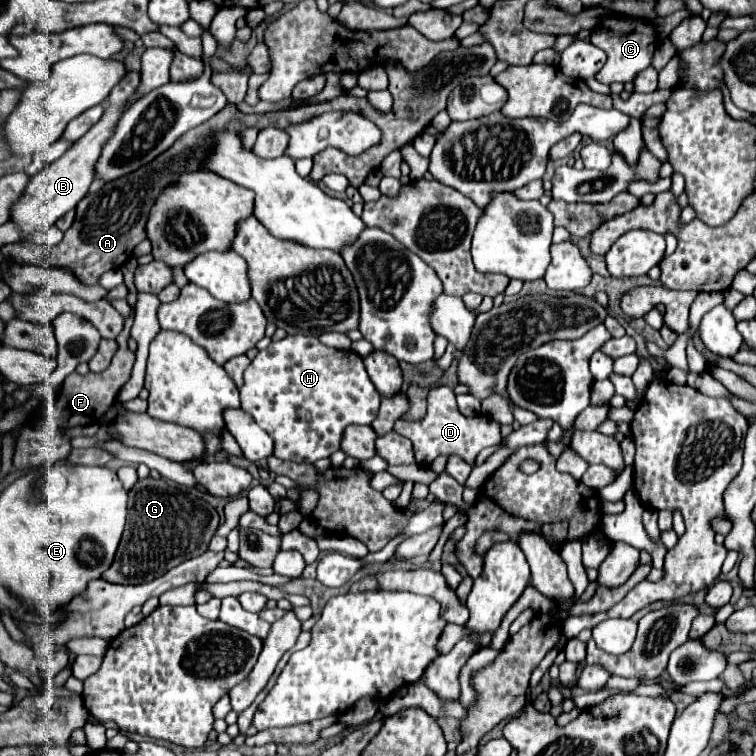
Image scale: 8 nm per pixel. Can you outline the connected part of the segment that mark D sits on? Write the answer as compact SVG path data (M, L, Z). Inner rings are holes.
M448 386L430 388L428 390L428 412L426 412L426 416L422 420L404 420L404 418L400 418L400 422L396 422L396 426L394 426L394 432L406 436L412 442L416 462L424 468L428 468L438 456L450 456L450 454L458 454L468 464L472 464L476 454L482 448L498 446L498 442L502 440L500 422L488 418L486 414L464 416L458 410L454 390L448 388Z

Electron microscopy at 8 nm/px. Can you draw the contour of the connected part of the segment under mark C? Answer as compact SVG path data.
M604 18L592 32L590 36L592 44L602 48L608 54L608 64L602 66L602 70L596 74L598 82L604 84L612 84L612 82L630 82L634 80L634 76L644 70L650 60L652 54L656 50L656 30L650 22L638 20L638 18Z

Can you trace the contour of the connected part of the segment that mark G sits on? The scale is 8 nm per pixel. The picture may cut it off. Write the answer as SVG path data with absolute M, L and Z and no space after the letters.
M148 476L144 480L138 480L128 492L126 528L124 528L116 558L114 558L112 566L104 572L104 580L114 582L114 584L142 584L142 582L156 580L158 576L172 570L176 564L204 554L210 544L210 538L216 534L216 530L218 530L218 512L206 500L178 490L174 484L170 484L164 478L154 480Z

